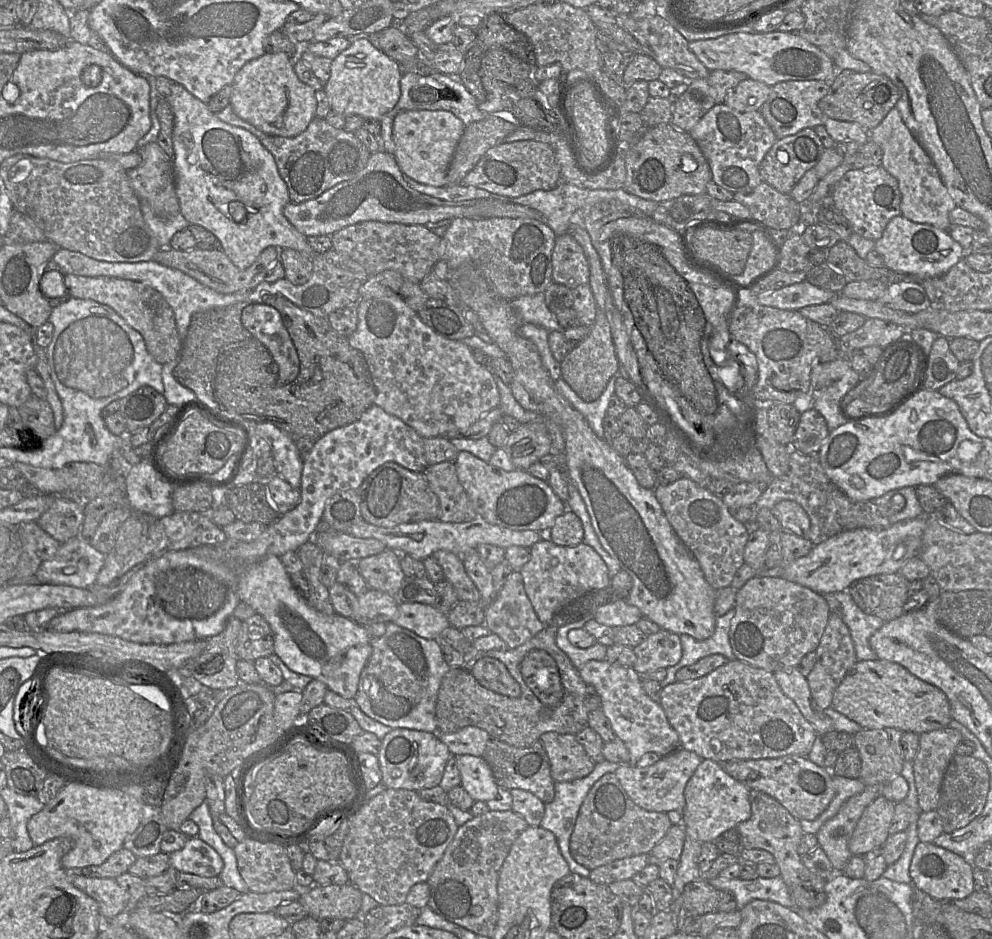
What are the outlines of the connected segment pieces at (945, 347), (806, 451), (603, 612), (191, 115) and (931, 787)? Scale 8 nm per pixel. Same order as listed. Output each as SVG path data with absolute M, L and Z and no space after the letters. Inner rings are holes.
M939 336L933 342L928 358L924 388L938 391L943 385L956 379L960 361L950 350L950 339Z
M815 409L807 410L800 415L791 449L804 455L818 454L829 434L825 418Z
M614 598L599 606L594 615L598 623L609 627L634 625L642 618L643 614L637 607L621 598Z
M178 83L172 84L171 94L168 97L167 103L170 105L174 114L174 128L172 134L174 156L172 158L172 163L174 168L176 194L179 200L180 213L190 224L202 226L206 230L213 233L220 242L220 248L224 251L231 262L241 270L250 267L260 255L260 253L269 246L273 246L279 249L293 249L310 259L312 259L316 254L321 254L315 253L313 251L313 249L307 243L306 238L308 236L301 234L284 216L283 209L288 203L291 202L287 185L278 172L273 155L261 144L257 137L243 128L234 127L221 121L208 109L205 103L195 98L182 85ZM186 134L190 135L191 147L188 147L183 143L183 137L186 137Z
M949 726L919 736L913 770L919 806L922 811L928 812L937 809L946 769L957 745L965 738Z

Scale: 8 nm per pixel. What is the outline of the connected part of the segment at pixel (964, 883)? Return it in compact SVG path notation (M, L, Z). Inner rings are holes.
M920 841L913 853L909 873L915 888L942 902L964 899L974 892L973 869L970 859L939 847L934 842Z

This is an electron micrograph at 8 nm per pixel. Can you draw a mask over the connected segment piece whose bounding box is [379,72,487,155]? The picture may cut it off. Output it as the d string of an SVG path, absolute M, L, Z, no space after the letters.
M403 72L400 80L400 91L401 95L397 104L379 121L381 126L380 138L382 140L382 151L392 155L394 153L394 142L392 140L393 122L401 112L410 110L449 111L459 118L465 127L473 122L482 120L487 115L478 108L476 99L458 77L448 76L440 72L436 72L430 76L421 76L415 72Z

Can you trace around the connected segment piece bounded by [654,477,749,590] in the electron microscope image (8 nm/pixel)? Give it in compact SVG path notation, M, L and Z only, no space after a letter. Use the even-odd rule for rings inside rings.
M689 478L656 486L654 494L672 528L698 561L709 585L715 590L731 586L734 574L744 563L744 548L749 538L744 524L733 518L722 498Z

